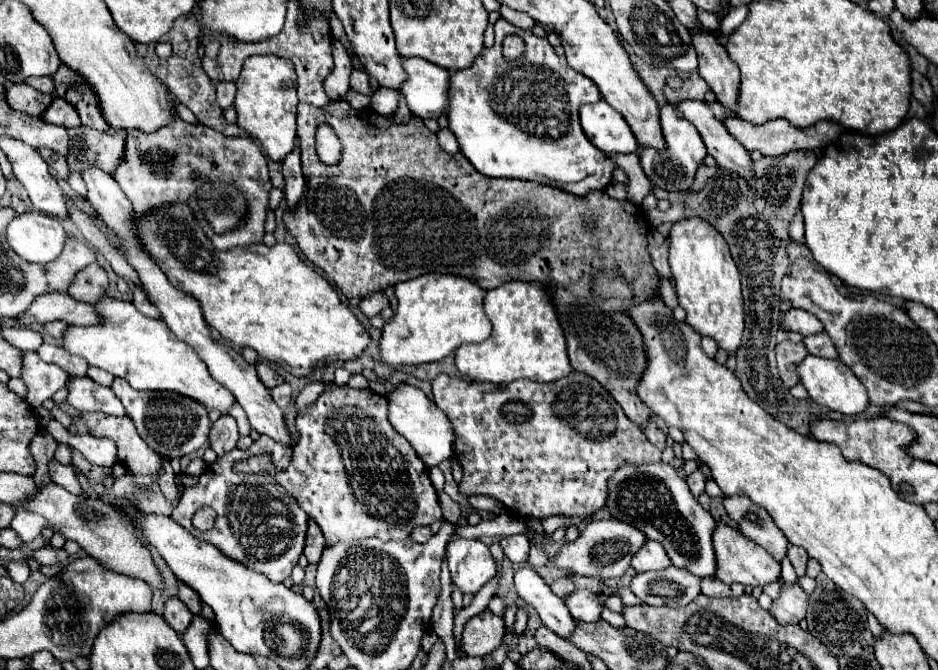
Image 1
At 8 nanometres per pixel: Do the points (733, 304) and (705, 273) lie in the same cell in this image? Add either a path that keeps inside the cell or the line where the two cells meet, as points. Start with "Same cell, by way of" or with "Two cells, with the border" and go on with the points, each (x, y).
Same cell, by way of (720, 292)

